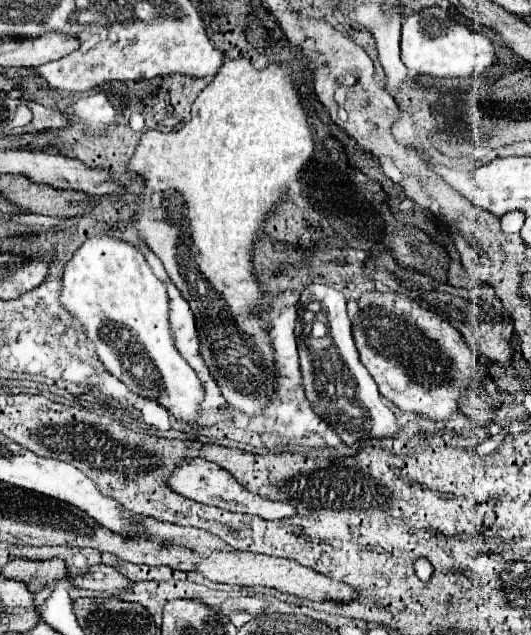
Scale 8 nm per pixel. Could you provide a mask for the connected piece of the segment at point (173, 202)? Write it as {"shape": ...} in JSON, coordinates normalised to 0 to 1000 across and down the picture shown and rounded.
{"shape":[[[437,93],[437,96],[422,96],[422,102],[411,109],[399,131],[373,150],[373,156],[362,165],[362,187],[354,194],[347,194],[343,203],[320,206],[320,209],[275,206],[267,213],[260,231],[256,231],[252,247],[245,250],[245,263],[241,263],[245,272],[264,272],[275,282],[275,301],[267,307],[267,320],[260,323],[256,354],[252,357],[256,357],[260,370],[271,373],[279,389],[298,402],[298,408],[305,411],[313,430],[320,433],[328,449],[343,458],[350,474],[358,477],[362,493],[369,496],[369,512],[373,512],[373,528],[377,528],[377,553],[380,553],[384,572],[392,575],[395,587],[403,591],[418,622],[426,625],[429,638],[460,647],[463,654],[478,654],[486,641],[493,644],[501,638],[501,628],[508,628],[512,616],[516,616],[516,550],[508,543],[501,518],[490,512],[490,502],[482,499],[486,480],[497,471],[497,461],[490,458],[490,446],[475,433],[475,414],[471,414],[475,386],[490,373],[490,364],[493,364],[493,354],[497,354],[497,345],[501,345],[508,326],[516,326],[531,310],[539,310],[542,285],[561,285],[565,282],[569,266],[584,254],[588,241],[591,241],[591,216],[584,209],[576,175],[569,172],[569,165],[561,159],[561,146],[557,146],[554,134],[550,134],[546,115],[539,109],[531,109],[527,102],[505,102],[493,112],[478,112],[471,96]]]}

